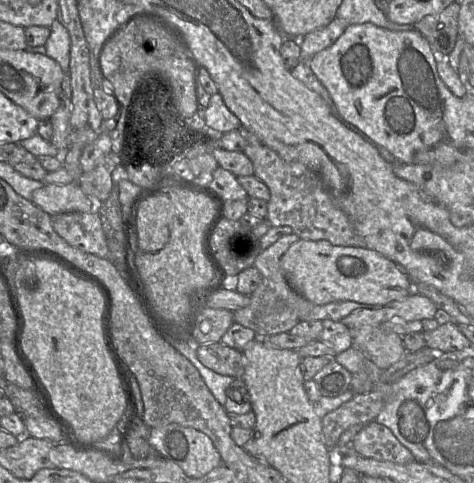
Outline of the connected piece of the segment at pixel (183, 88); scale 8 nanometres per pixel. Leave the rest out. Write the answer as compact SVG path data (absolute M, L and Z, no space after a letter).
M132 18L104 44L99 65L105 82L110 85L110 91L120 107L117 125L109 132L111 151L119 156L119 164L112 172L113 184L128 179L126 166L141 167L143 164L149 164L155 168L162 168L175 157L200 145L200 140L205 141L204 137L208 131L206 122L197 114L198 69L194 65L190 51L183 50L160 25L148 19Z

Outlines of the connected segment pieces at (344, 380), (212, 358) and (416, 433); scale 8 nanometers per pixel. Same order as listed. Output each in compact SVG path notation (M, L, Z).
M332 358L313 378L325 397L336 397L350 389L353 374Z
M221 342L195 346L196 354L204 366L221 375L241 378L244 371L242 351Z
M406 400L399 407L398 426L402 436L412 443L423 443L429 432L425 413L414 400Z

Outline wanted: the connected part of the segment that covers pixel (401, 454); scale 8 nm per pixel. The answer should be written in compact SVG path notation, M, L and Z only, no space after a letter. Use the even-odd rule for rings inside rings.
M376 420L368 422L351 442L355 452L363 457L396 464L407 464L415 460L413 454L393 433Z

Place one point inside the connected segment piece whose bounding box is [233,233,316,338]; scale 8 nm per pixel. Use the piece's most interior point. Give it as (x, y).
(274, 307)

